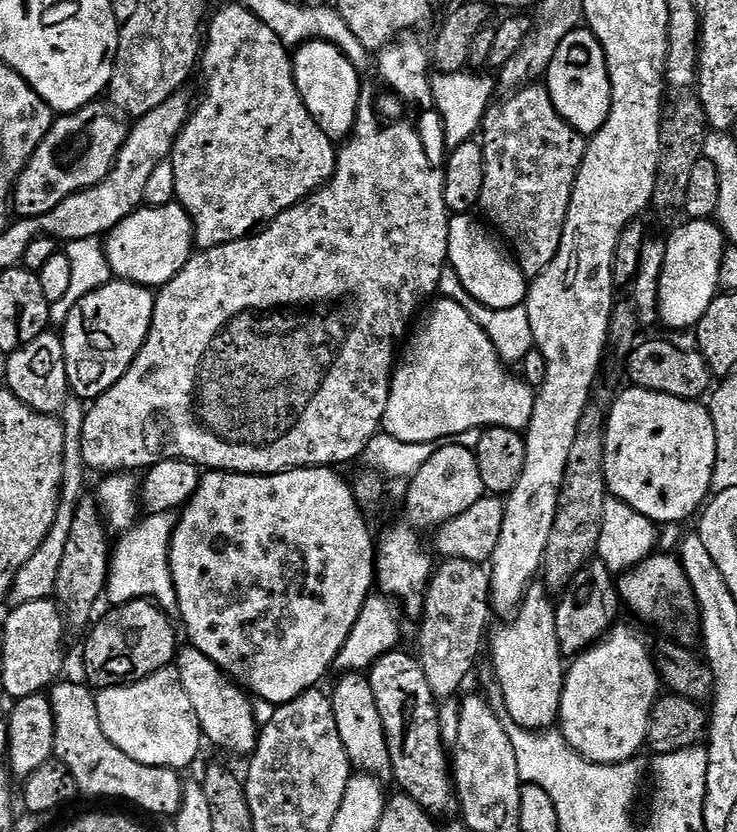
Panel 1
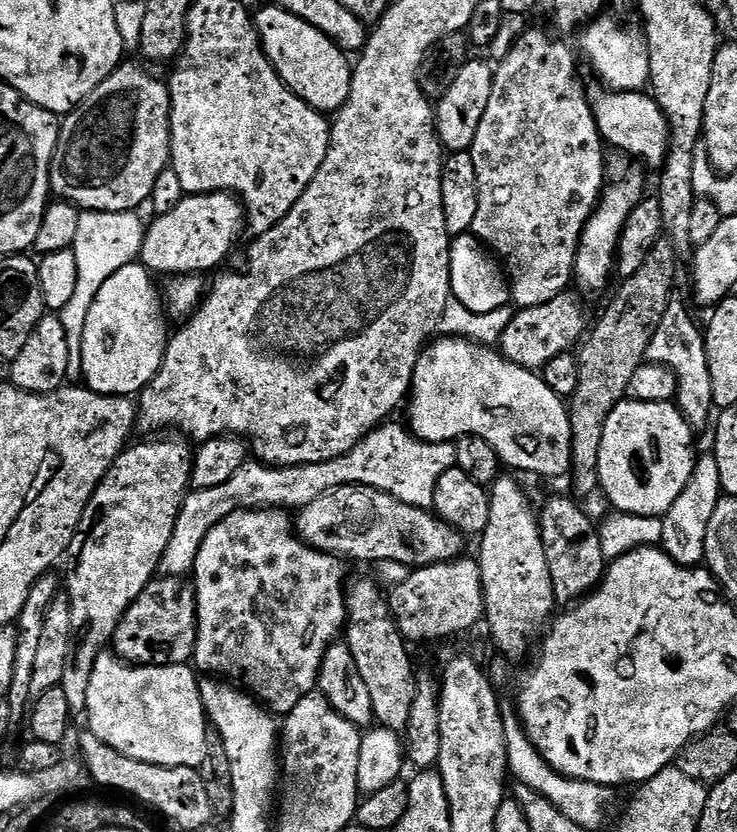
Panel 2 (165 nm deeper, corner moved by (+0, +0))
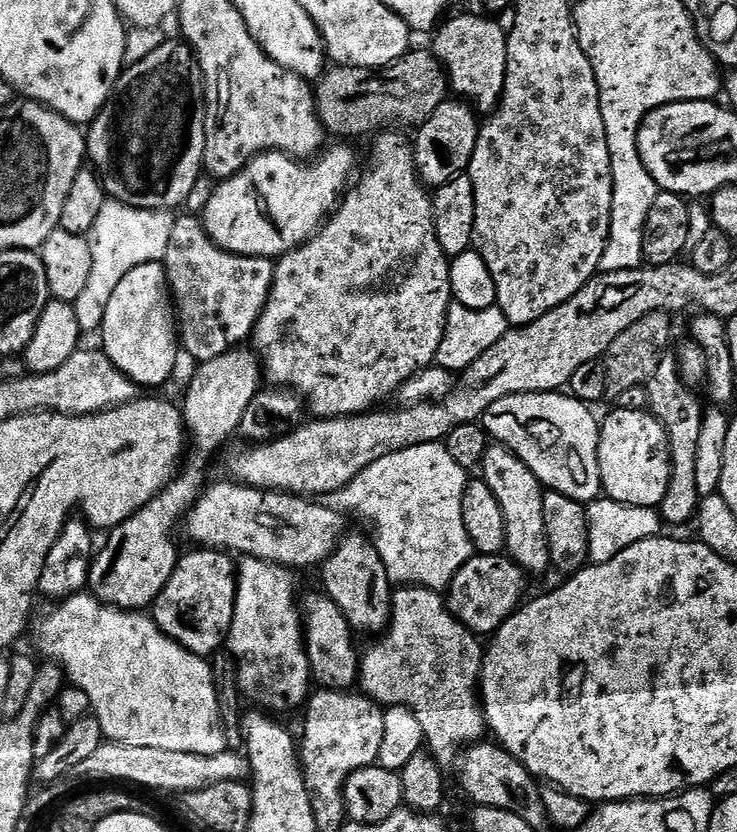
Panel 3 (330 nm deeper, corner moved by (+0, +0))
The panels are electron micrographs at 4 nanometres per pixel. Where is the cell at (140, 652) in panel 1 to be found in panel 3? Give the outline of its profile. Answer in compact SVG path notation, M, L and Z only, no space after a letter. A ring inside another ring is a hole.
M196 550L200 552L188 552L179 557L176 568L172 571L172 577L166 582L166 586L158 594L158 598L150 606L150 619L163 633L175 644L195 656L201 658L211 657L211 652L221 651L222 643L226 638L226 631L230 619L230 585L234 580L234 564L229 557L220 550Z

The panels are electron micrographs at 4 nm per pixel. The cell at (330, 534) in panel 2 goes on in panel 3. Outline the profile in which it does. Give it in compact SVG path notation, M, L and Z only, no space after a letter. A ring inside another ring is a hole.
M227 482L205 487L202 495L187 513L188 536L197 540L197 545L208 550L223 550L225 553L241 552L239 555L254 560L265 560L268 564L279 564L281 568L312 568L323 565L332 555L338 541L345 535L345 517L339 512L327 509L320 502L313 502L303 496L286 492L269 492L262 488L250 488L247 484Z

